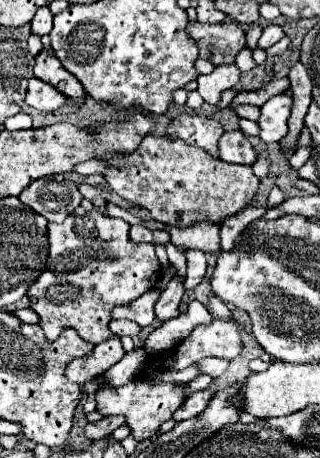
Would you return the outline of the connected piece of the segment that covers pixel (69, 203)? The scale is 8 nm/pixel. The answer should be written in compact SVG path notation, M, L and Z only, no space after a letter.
M62 174L38 178L24 188L18 198L22 204L42 214L48 222L64 222L64 218L82 202L78 186Z

